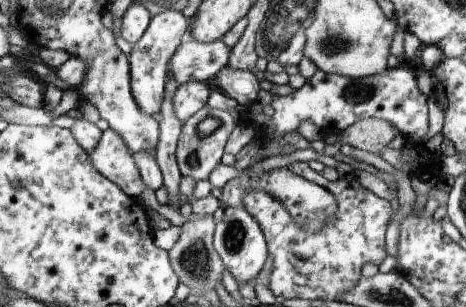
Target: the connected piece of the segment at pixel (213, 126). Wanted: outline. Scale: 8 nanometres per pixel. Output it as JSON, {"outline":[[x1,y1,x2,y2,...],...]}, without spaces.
{"outline":[[207,104,183,123,176,146,176,161,182,176,189,176,197,181,208,179,222,162,226,142,236,124,232,112,211,109]]}

